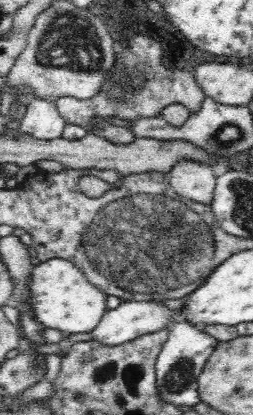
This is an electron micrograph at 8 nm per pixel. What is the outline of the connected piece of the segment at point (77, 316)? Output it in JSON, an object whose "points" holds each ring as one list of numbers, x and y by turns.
{"points":[[55,258,33,265,27,281,25,301,21,302,43,326,58,329,63,334,73,334,93,331,99,325,108,310,105,304,107,297,85,277,78,266,66,259]]}

